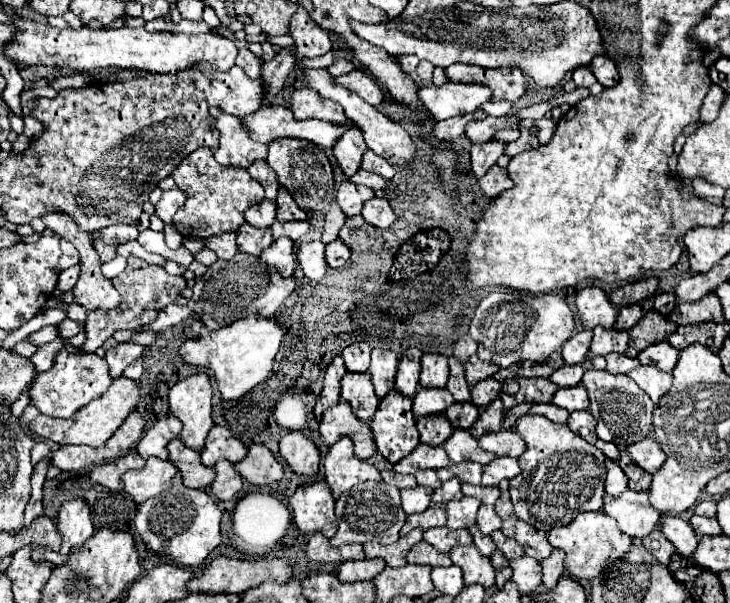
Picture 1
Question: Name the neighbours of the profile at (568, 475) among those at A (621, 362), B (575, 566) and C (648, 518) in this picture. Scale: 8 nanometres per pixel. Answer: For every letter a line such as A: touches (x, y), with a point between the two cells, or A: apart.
A: apart
B: touches (573, 518)
C: touches (602, 501)

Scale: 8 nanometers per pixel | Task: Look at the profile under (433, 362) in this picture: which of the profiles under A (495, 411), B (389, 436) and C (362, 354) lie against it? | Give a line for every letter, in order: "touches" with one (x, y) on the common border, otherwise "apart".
A: apart
B: apart
C: apart

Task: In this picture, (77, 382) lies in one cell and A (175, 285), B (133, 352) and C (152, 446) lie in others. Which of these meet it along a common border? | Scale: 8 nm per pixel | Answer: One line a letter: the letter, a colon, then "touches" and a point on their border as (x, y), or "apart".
A: touches (86, 351)
B: touches (108, 368)
C: apart

